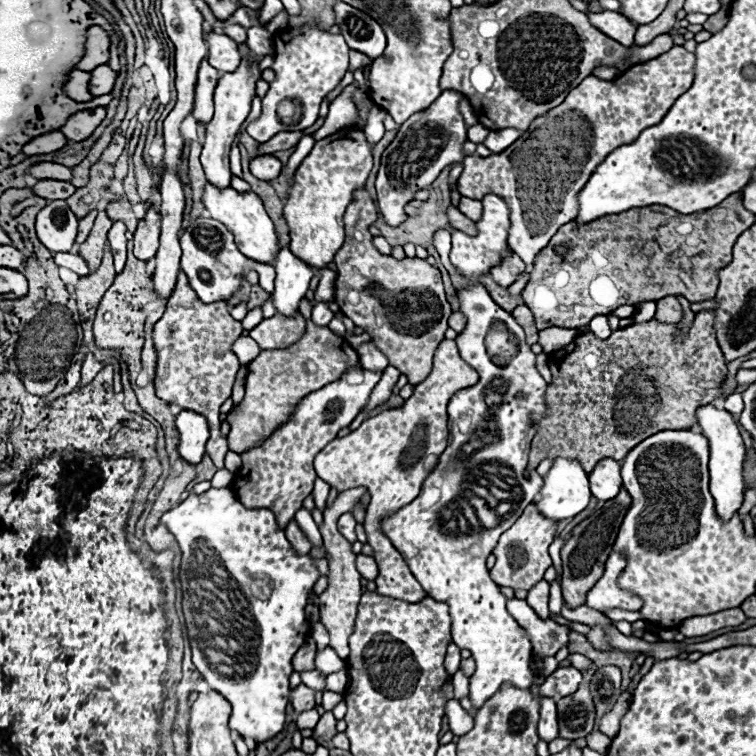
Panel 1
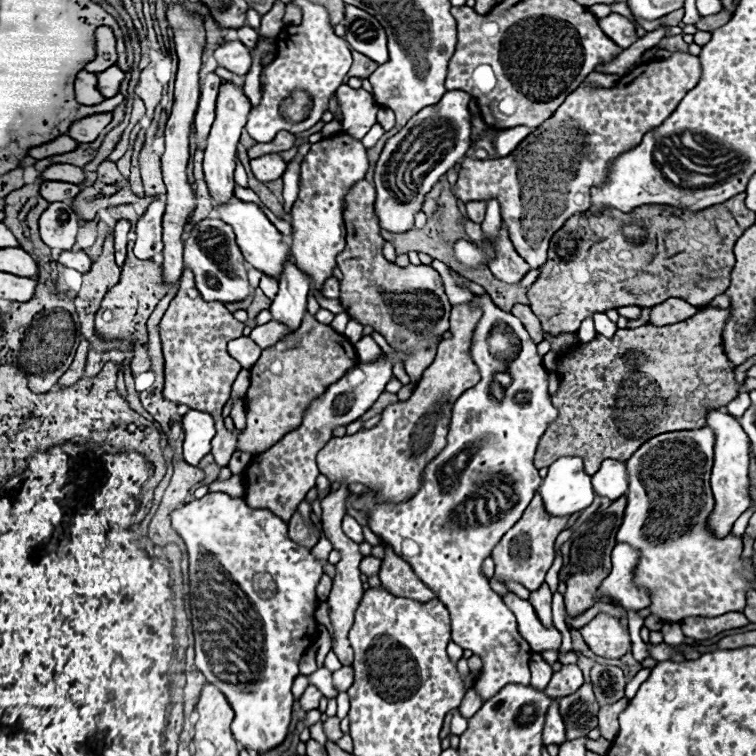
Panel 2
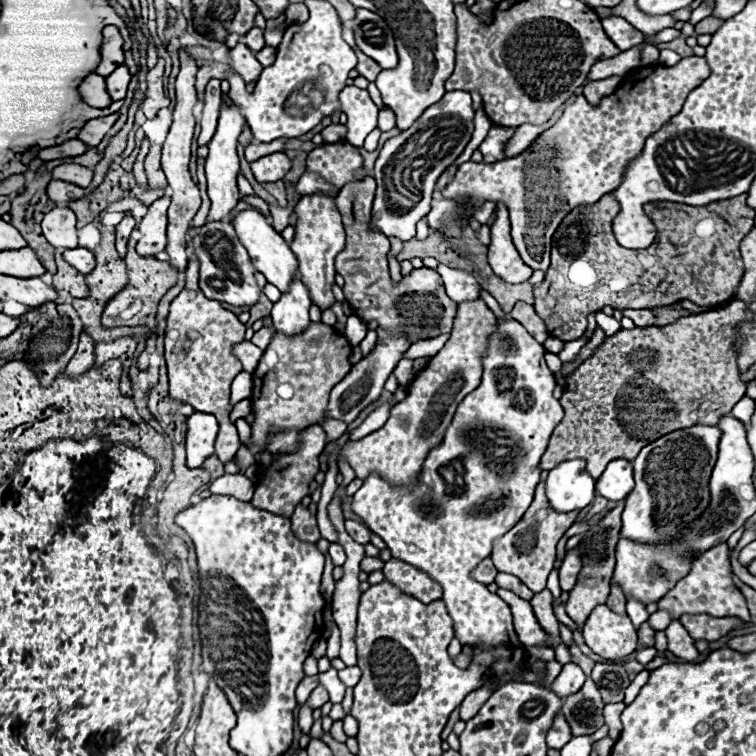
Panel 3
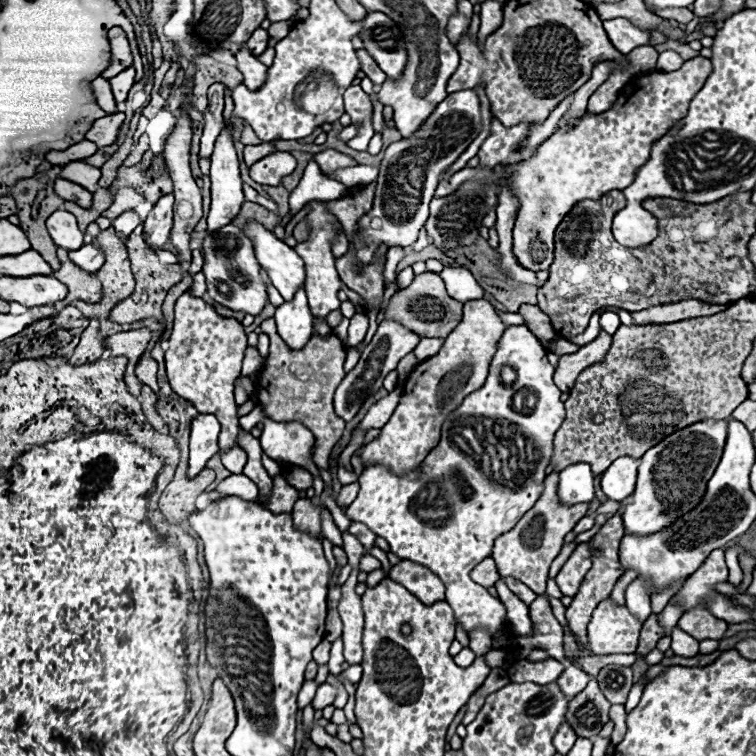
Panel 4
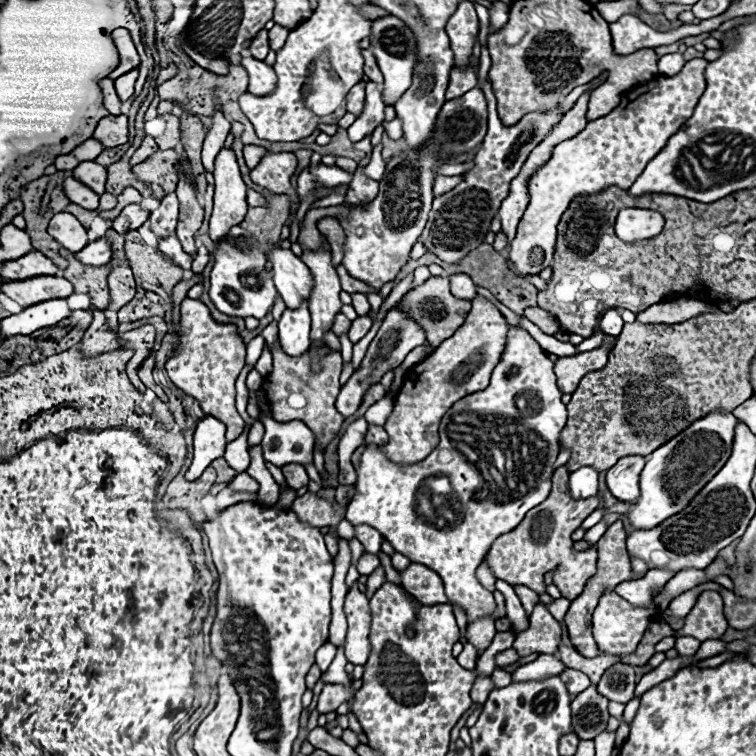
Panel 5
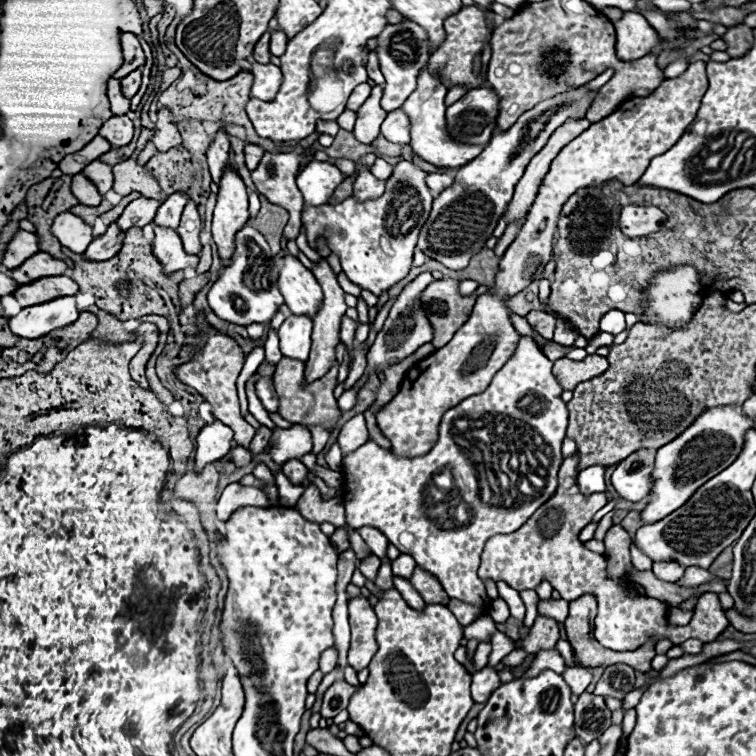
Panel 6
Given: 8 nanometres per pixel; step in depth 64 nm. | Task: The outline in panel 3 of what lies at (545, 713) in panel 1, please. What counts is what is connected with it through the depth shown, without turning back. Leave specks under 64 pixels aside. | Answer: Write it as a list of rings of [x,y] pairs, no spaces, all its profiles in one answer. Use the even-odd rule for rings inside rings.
[[[558,714],[554,724],[552,724],[552,728],[550,728],[550,732],[548,732],[548,736],[546,736],[546,742],[548,742],[550,748],[560,750],[560,748],[564,748],[570,742],[570,738],[572,738],[570,736],[570,726],[566,724],[564,716]]]

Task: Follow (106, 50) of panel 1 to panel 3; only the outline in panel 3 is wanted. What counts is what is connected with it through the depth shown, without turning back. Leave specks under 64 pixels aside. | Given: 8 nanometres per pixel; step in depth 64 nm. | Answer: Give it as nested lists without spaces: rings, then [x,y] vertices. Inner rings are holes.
[[[106,26],[104,28],[104,44],[102,44],[102,62],[96,68],[96,72],[100,76],[106,78],[114,72],[114,68],[124,64],[126,58],[124,58],[122,46],[124,46],[124,40],[122,40],[118,28],[116,26]]]

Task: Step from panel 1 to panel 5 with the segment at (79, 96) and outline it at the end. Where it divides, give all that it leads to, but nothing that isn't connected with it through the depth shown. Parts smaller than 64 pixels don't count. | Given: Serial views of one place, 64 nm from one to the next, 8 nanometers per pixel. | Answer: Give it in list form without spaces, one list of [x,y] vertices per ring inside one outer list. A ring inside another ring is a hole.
[[[104,78],[100,82],[102,86],[102,94],[104,94],[104,106],[108,108],[108,112],[122,112],[122,102],[116,94],[116,88],[114,88],[114,80],[110,78]]]

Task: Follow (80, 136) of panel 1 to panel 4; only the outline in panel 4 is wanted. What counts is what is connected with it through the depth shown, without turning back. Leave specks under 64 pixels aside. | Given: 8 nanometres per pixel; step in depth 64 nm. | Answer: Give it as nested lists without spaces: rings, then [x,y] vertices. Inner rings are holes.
[[[118,112],[118,114],[108,114],[100,120],[96,120],[90,128],[90,132],[86,134],[86,140],[98,144],[100,148],[102,146],[112,146],[118,142],[118,130],[120,126],[124,124],[124,114]]]

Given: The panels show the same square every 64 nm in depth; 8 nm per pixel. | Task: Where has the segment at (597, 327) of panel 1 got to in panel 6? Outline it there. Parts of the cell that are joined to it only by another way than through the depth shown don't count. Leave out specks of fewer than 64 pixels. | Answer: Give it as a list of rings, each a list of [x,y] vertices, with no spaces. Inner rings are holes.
[[[610,310],[602,316],[600,320],[600,332],[608,332],[608,334],[620,334],[626,328],[626,318],[622,310]]]

